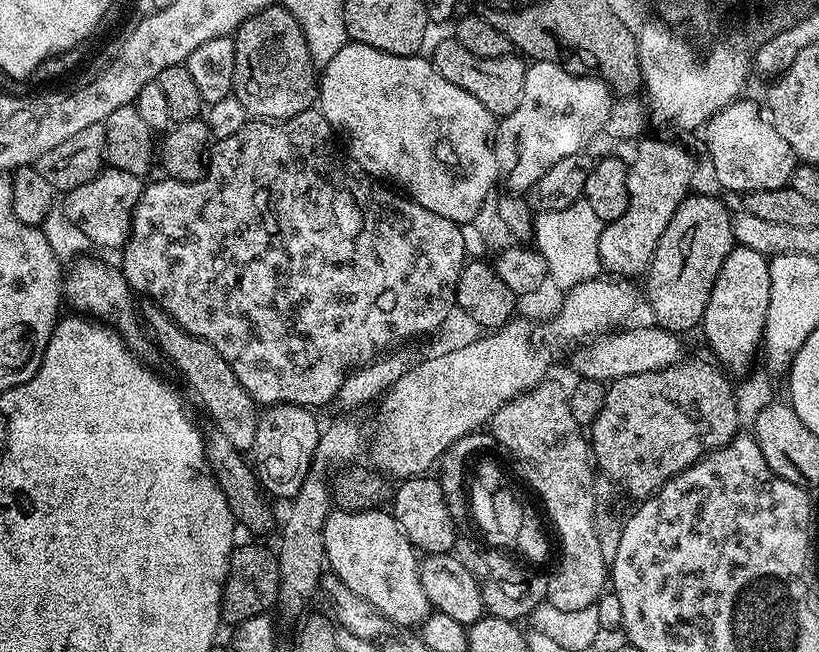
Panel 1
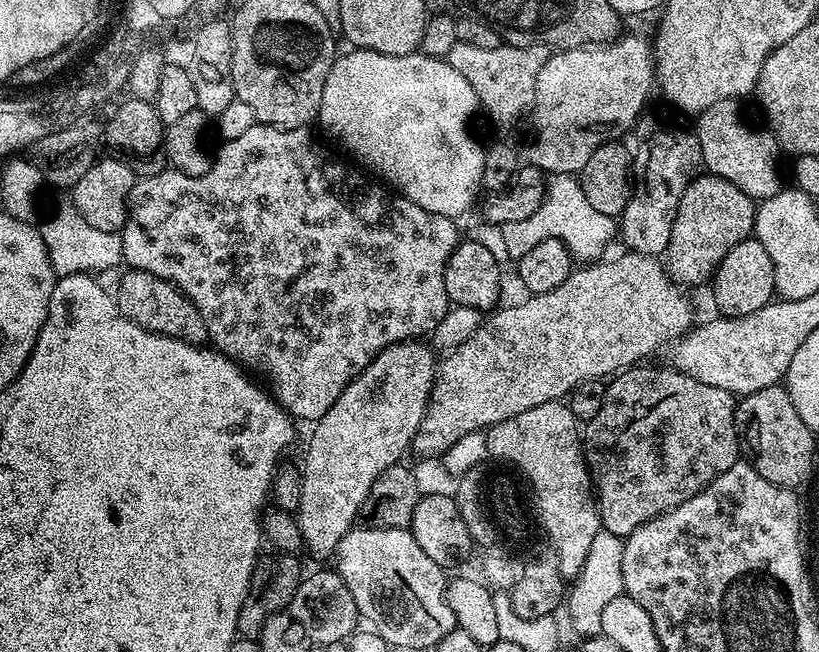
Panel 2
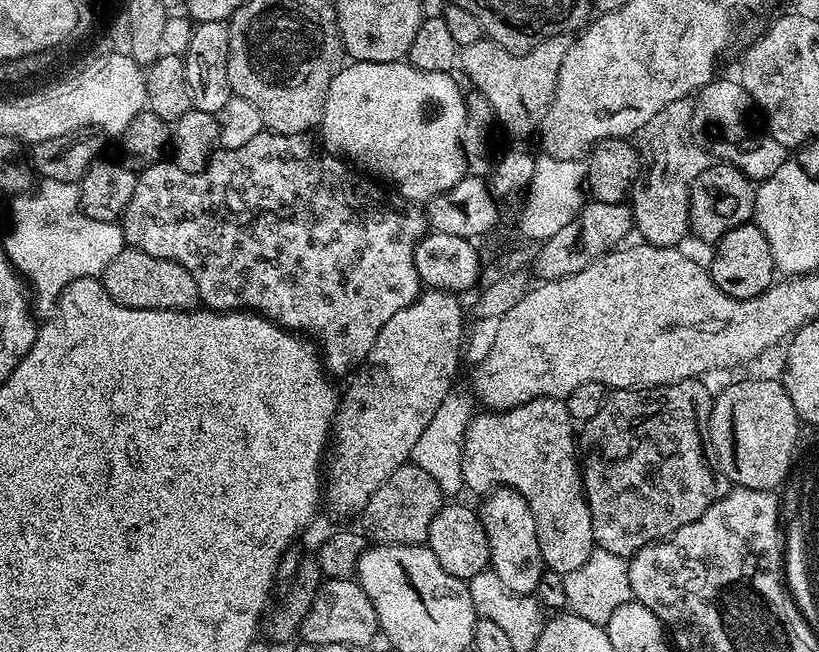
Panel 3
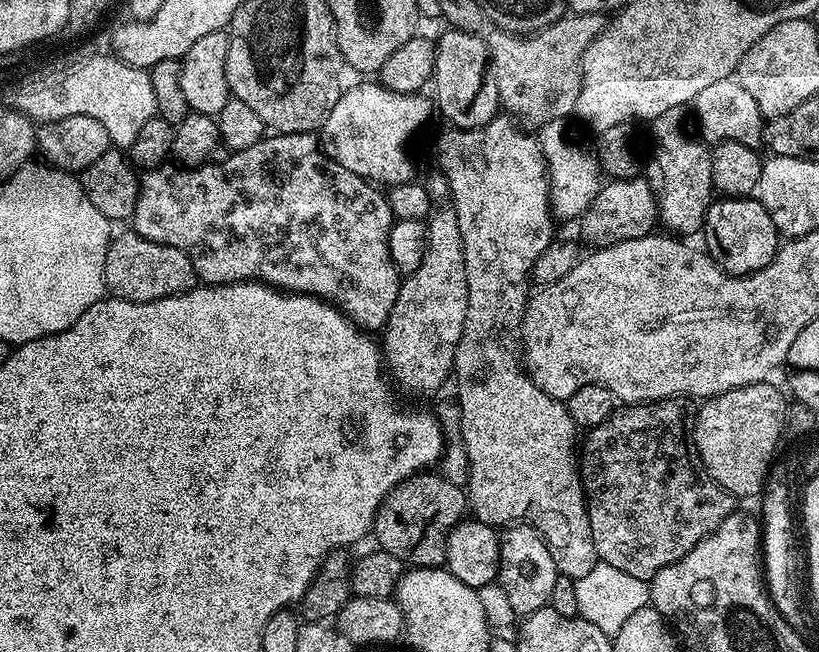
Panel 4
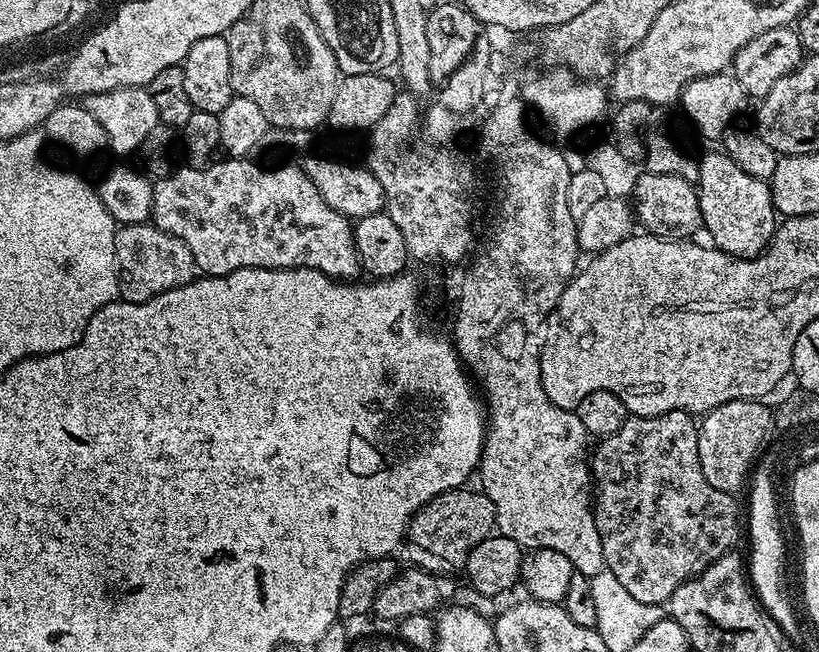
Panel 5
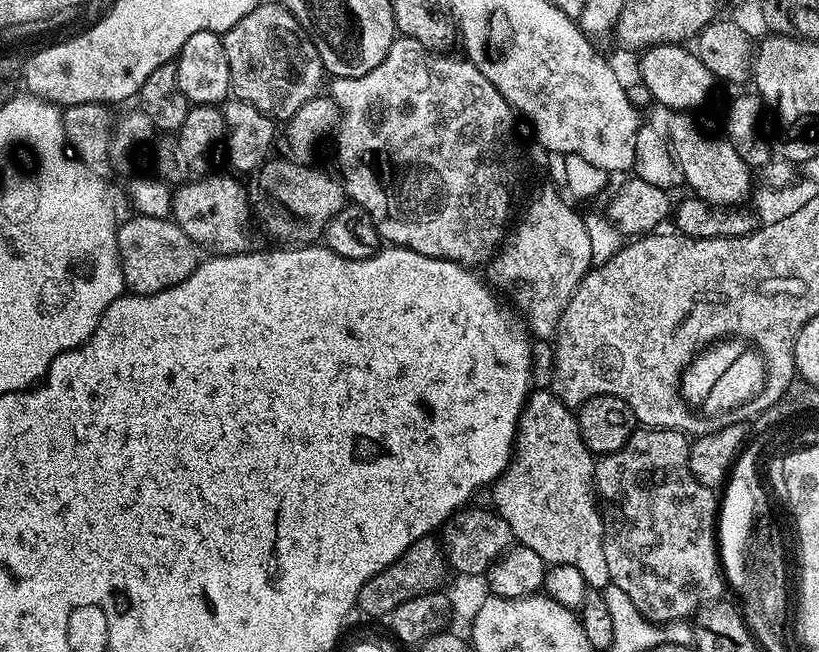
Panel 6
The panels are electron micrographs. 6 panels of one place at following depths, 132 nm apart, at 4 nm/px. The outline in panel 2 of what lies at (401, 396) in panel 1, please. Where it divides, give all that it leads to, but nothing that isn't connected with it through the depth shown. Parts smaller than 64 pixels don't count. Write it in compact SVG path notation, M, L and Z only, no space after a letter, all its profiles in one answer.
M631 250L625 251L623 254L625 256L620 256L617 260L604 258L599 262L585 263L569 274L566 282L562 282L562 286L558 286L554 290L546 290L545 292L529 295L527 298L524 298L528 300L522 301L521 304L512 304L509 308L501 307L499 310L493 311L481 323L480 328L466 342L462 342L462 346L458 346L453 352L447 353L439 361L436 378L432 386L432 393L428 398L428 408L424 411L422 422L418 426L416 436L412 440L411 451L413 453L417 452L420 456L443 457L444 452L450 450L466 434L471 434L475 431L483 432L493 428L498 422L506 422L506 418L514 418L514 414L523 414L525 410L534 410L534 406L542 406L551 400L563 401L571 393L572 389L577 388L584 380L608 378L613 374L623 372L626 368L633 367L637 362L647 361L644 359L647 356L654 355L664 343L667 345L669 342L675 342L685 332L689 331L694 324L692 308L688 305L687 298L680 293L683 291L673 284L672 279L669 278L665 265L655 256L643 256Z

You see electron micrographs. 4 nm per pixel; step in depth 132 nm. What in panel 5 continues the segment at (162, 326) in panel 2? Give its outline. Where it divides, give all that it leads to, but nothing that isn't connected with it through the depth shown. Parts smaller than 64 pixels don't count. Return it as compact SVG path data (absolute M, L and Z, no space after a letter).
M152 222L122 224L117 227L114 238L114 262L119 299L131 304L141 304L158 294L166 294L166 290L189 284L198 276L194 254L186 242L156 227Z

